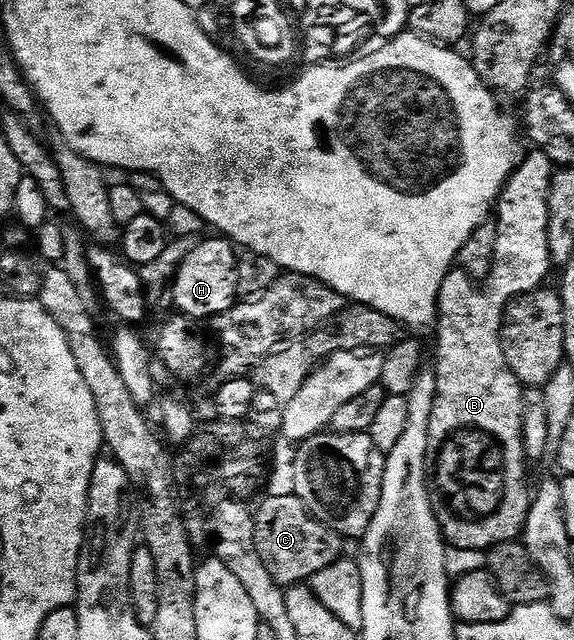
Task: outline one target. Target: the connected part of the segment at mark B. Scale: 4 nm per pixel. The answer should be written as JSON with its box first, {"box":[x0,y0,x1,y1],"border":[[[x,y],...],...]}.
{"box":[427,150,555,553],"border":[[[529,150],[529,153],[524,153],[523,159],[518,163],[517,168],[511,174],[509,181],[505,183],[505,189],[502,190],[500,196],[497,197],[497,203],[495,205],[495,223],[497,226],[497,237],[495,238],[495,254],[493,255],[493,265],[489,271],[488,276],[485,277],[483,282],[474,282],[467,273],[460,270],[451,270],[443,278],[441,283],[441,293],[437,299],[437,323],[435,325],[435,333],[437,332],[437,364],[435,363],[435,371],[437,373],[437,397],[435,398],[435,406],[431,410],[431,422],[429,423],[429,455],[427,457],[428,463],[431,465],[431,499],[433,502],[433,510],[437,513],[437,524],[441,527],[441,535],[446,545],[462,548],[463,550],[475,550],[479,553],[484,553],[486,550],[493,548],[497,544],[508,544],[516,541],[518,537],[524,533],[525,523],[527,522],[527,514],[529,513],[529,505],[531,503],[531,488],[529,492],[529,484],[525,481],[525,464],[527,465],[527,457],[525,454],[525,439],[523,438],[523,418],[525,417],[525,398],[523,395],[523,385],[515,378],[515,374],[511,370],[511,366],[507,366],[507,358],[503,354],[501,349],[501,319],[505,317],[505,307],[517,297],[527,294],[528,292],[535,292],[538,288],[542,287],[546,283],[545,280],[549,276],[549,268],[554,267],[553,259],[549,253],[549,247],[547,246],[547,222],[549,221],[549,215],[547,214],[547,202],[549,201],[549,195],[551,194],[551,182],[553,181],[553,174],[555,171],[555,165],[552,160],[549,159],[547,154],[536,150]]]}

